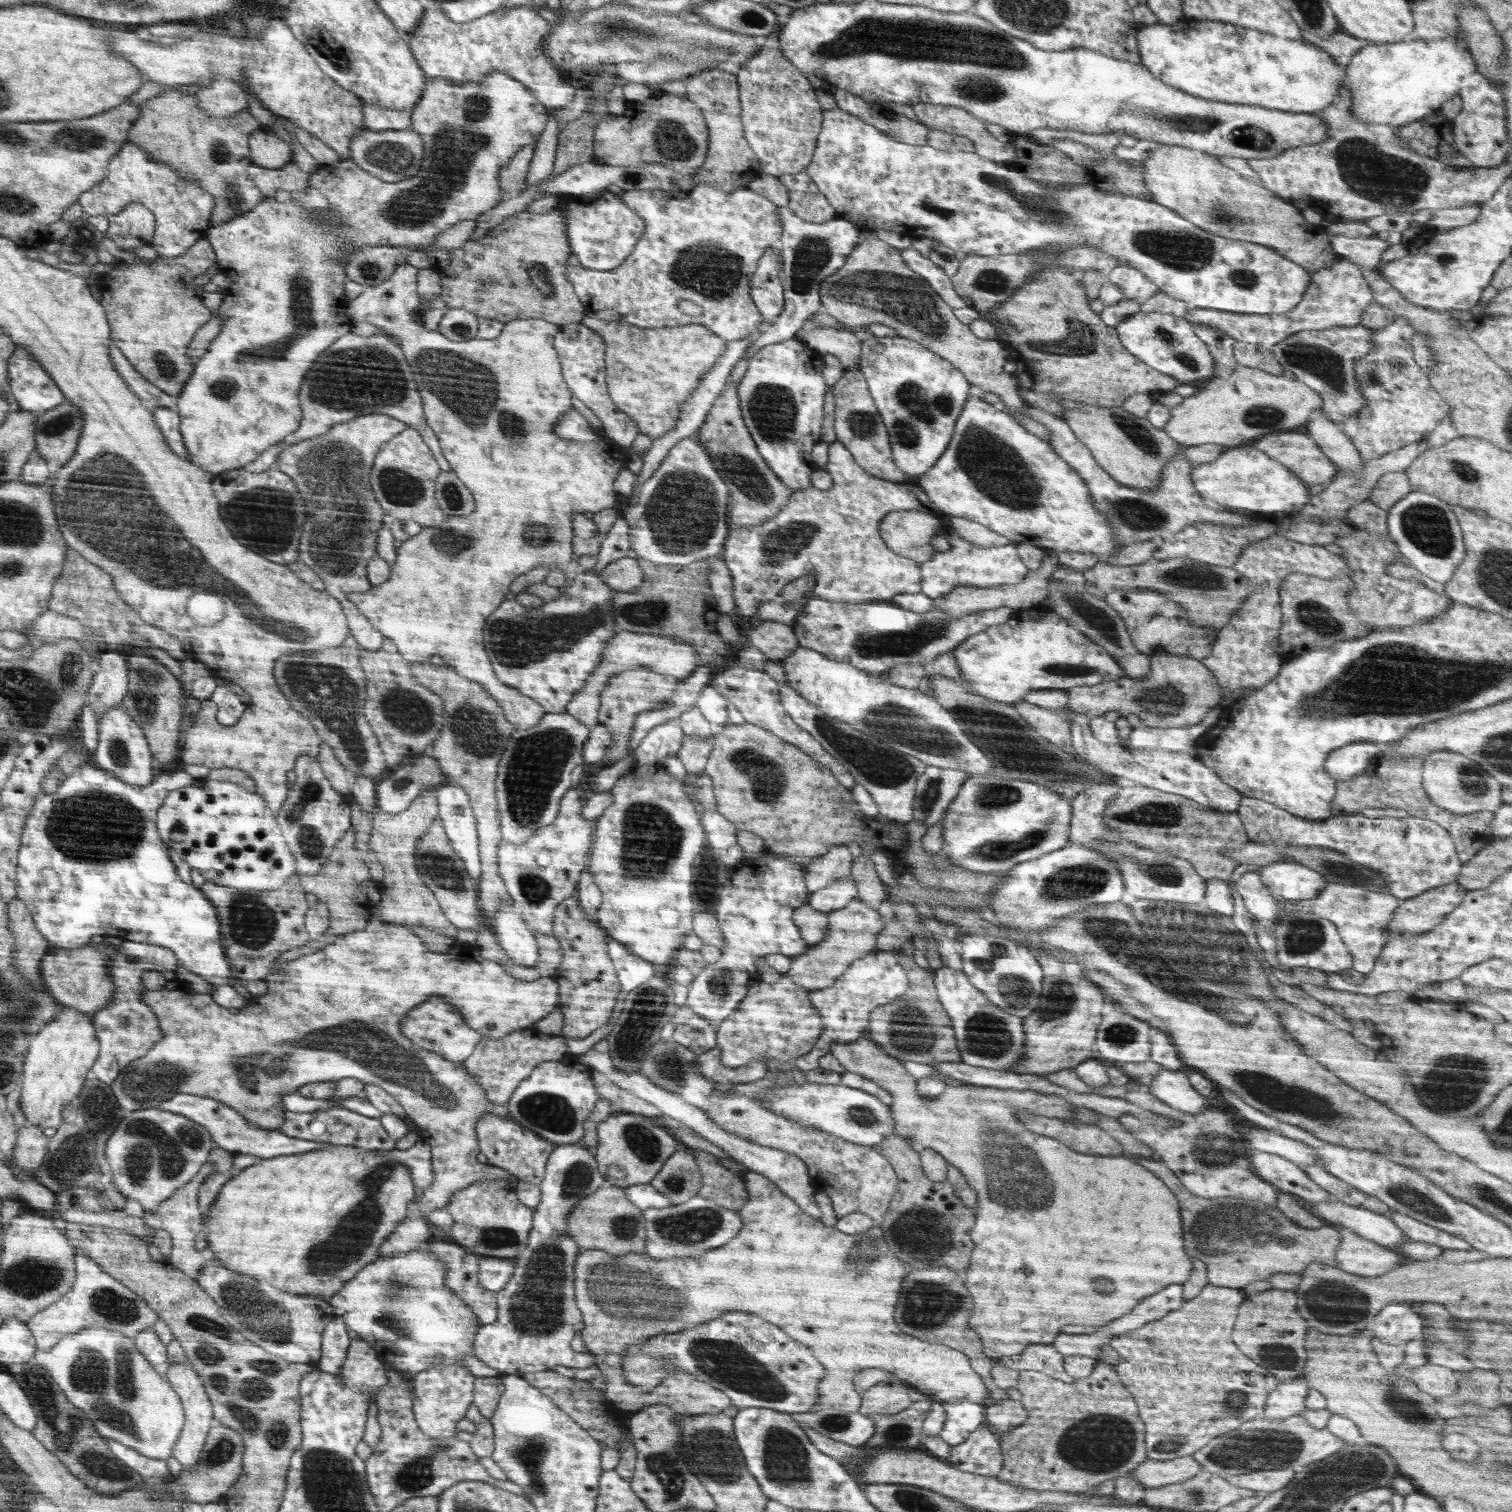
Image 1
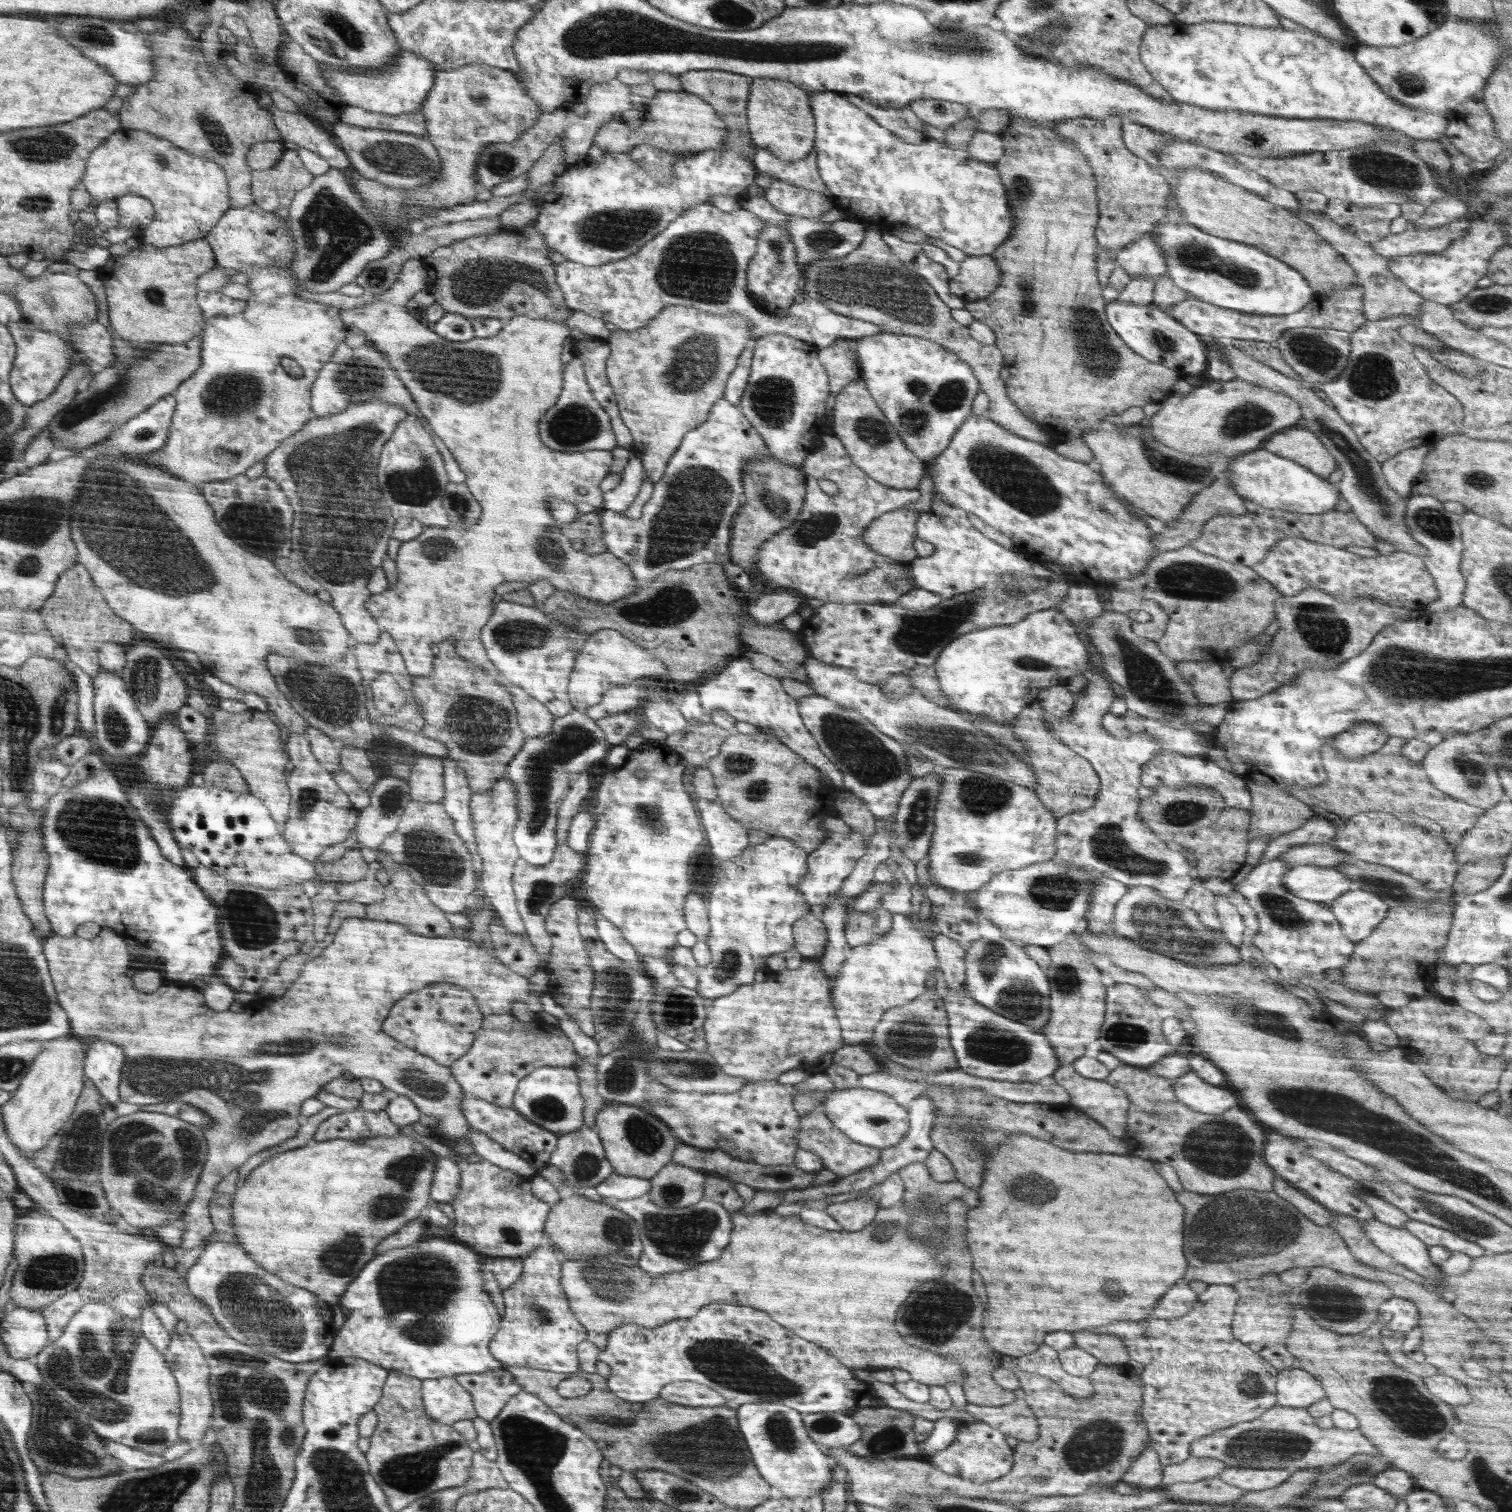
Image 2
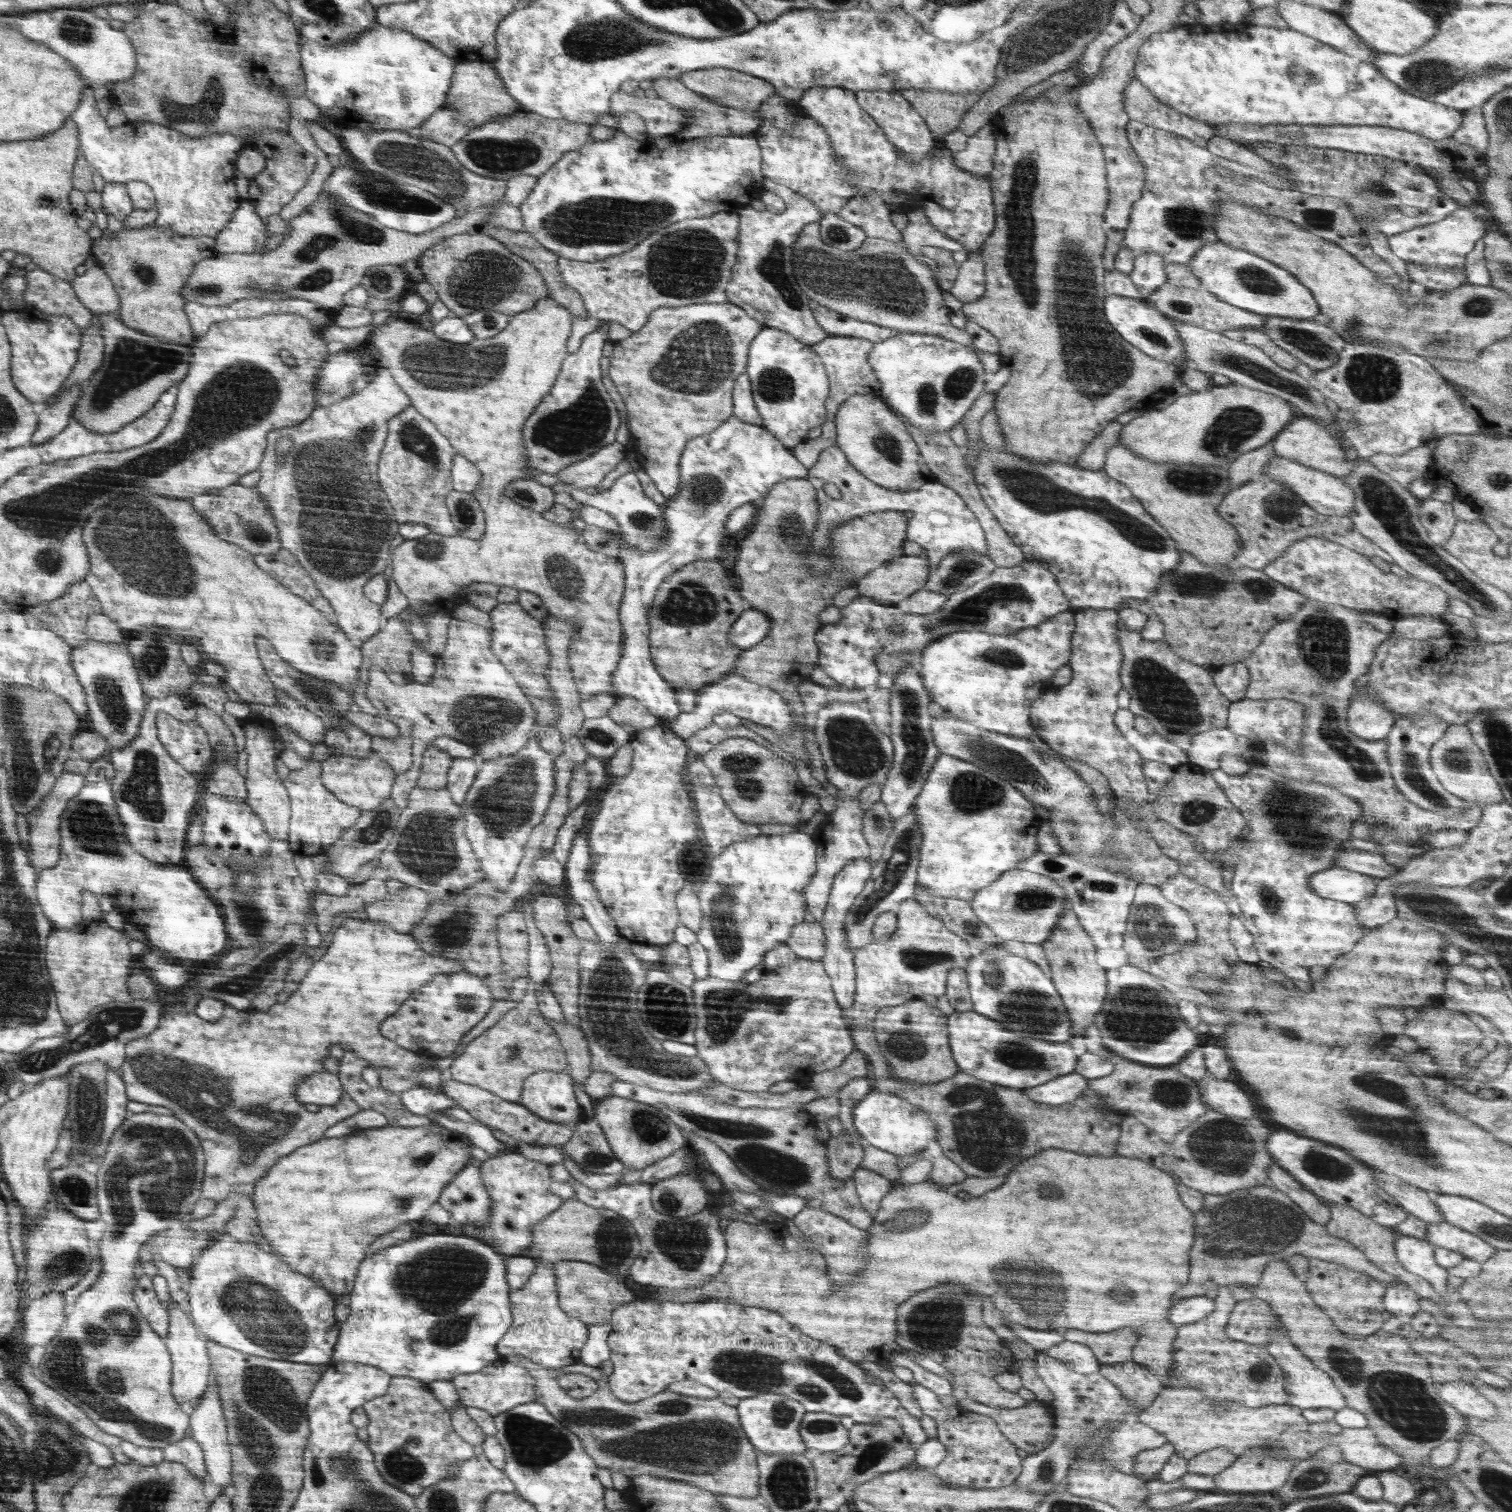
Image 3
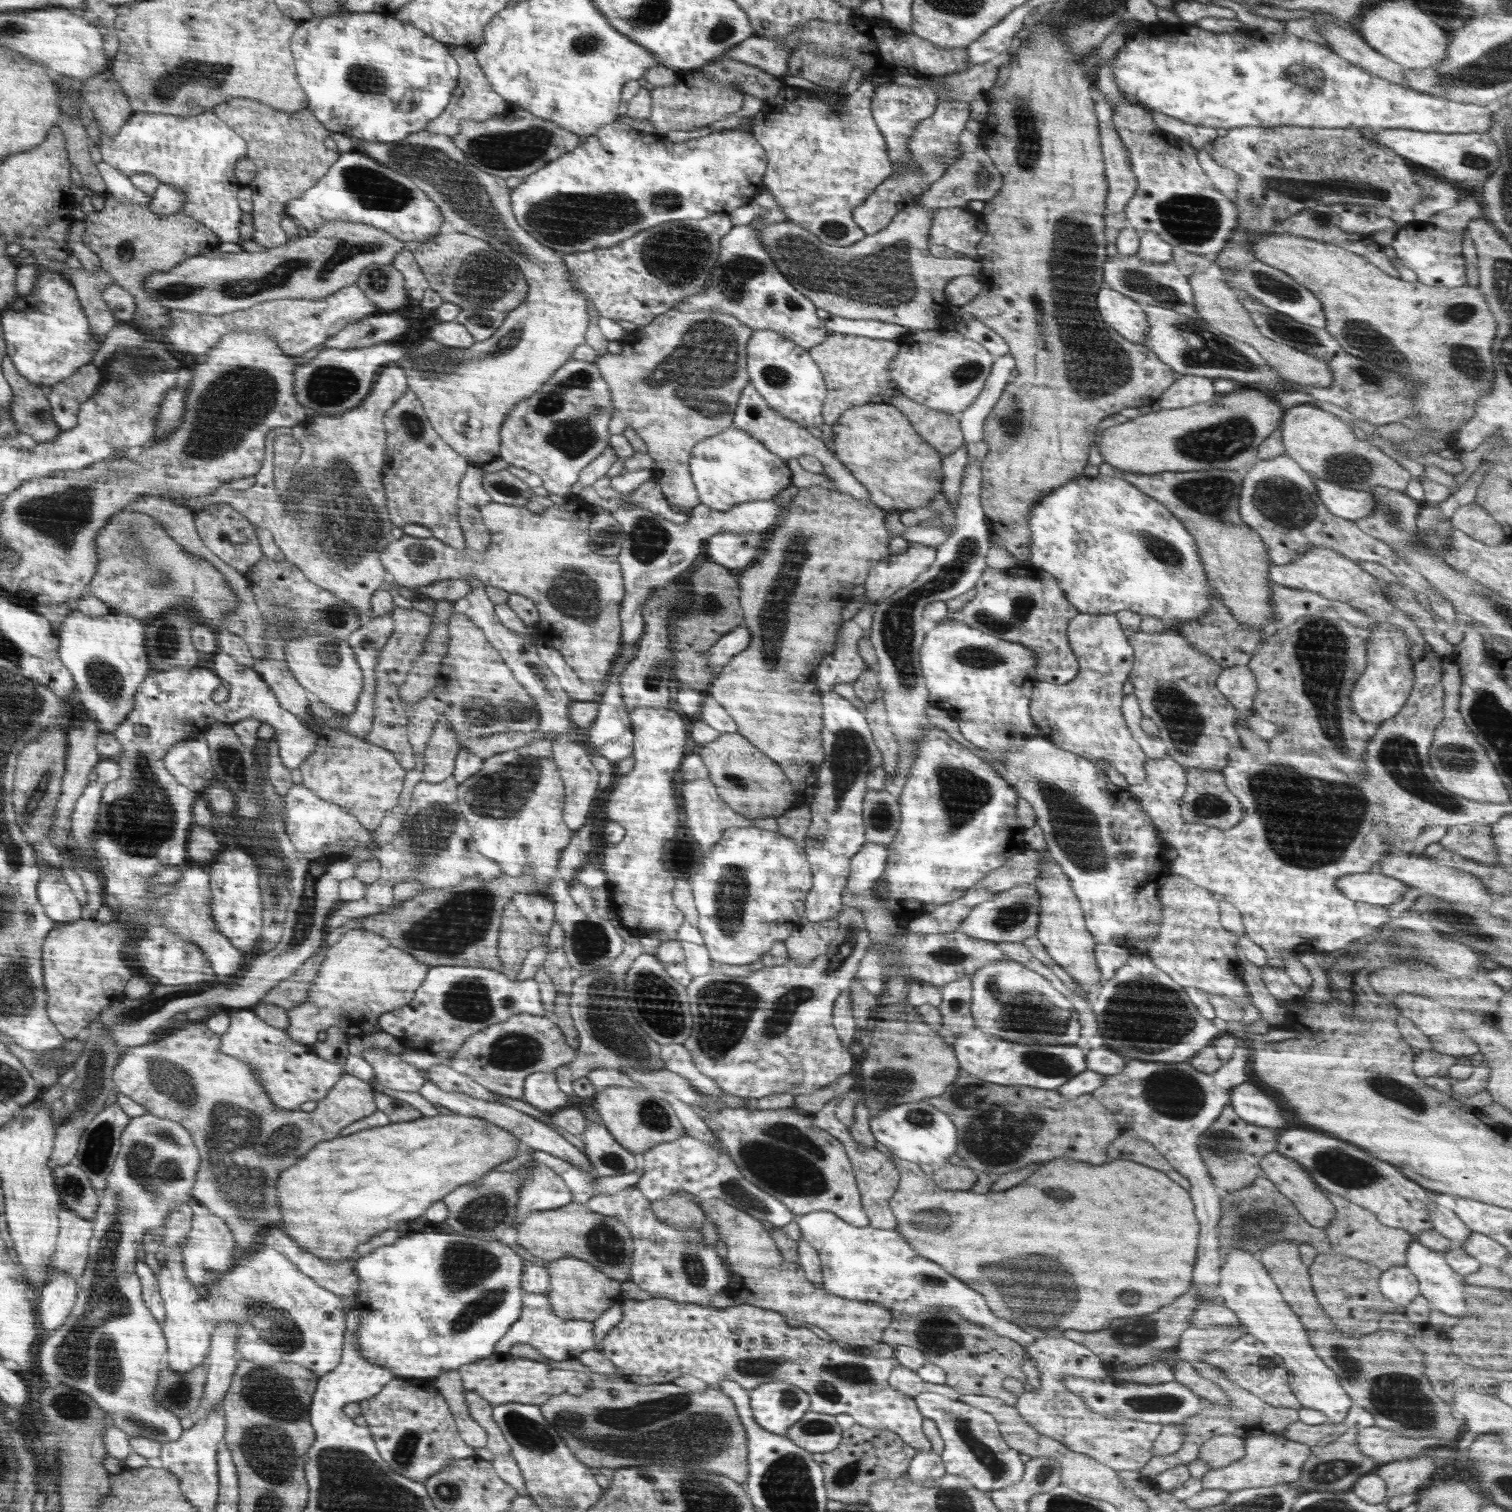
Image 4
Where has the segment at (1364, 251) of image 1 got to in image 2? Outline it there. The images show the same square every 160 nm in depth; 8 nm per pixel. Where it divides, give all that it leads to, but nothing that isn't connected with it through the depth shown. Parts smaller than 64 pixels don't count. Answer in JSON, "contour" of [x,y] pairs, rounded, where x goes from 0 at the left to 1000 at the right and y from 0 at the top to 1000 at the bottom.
{"contour":[[[974,143],[948,151],[931,151],[924,155],[919,154],[914,159],[906,161],[906,163],[919,171],[939,167],[954,167],[961,159],[969,155],[973,149],[972,145]]]}

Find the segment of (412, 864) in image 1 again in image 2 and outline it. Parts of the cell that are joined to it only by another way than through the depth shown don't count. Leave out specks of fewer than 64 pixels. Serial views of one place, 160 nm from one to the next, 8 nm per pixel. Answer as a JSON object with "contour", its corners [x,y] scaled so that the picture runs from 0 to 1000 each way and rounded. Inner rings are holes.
{"contour":[[[284,499],[276,501],[270,518],[272,530],[278,532],[292,530],[294,526],[294,502]],[[252,560],[248,562],[250,569],[258,580],[258,583],[253,587],[253,595],[252,597],[242,599],[243,606],[244,608],[260,609],[270,613],[274,617],[282,620],[295,620],[300,618],[300,612],[295,608],[295,603],[293,603],[288,599],[286,598],[282,589],[279,588],[271,576],[263,571],[260,567],[252,563]]]}

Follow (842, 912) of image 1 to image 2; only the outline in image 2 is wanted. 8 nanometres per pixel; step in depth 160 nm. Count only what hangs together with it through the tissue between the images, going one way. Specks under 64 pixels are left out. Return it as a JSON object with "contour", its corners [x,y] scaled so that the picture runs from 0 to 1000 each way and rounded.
{"contour":[[[585,601],[573,604],[562,602],[560,603],[560,612],[558,612],[558,618],[561,622],[561,626],[574,624],[579,620],[589,616],[590,611],[591,605]]]}

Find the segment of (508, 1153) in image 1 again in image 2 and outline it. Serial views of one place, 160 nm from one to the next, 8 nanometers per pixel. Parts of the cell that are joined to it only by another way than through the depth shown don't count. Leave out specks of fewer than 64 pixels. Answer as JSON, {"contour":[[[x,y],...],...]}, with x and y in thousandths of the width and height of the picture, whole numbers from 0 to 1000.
{"contour":[[[308,725],[305,733],[308,741],[310,741],[311,745],[313,745],[315,748],[321,750],[321,751],[331,757],[335,761],[339,761],[344,765],[345,767],[349,768],[349,770],[354,774],[354,776],[362,771],[363,766],[365,762],[368,761],[370,751],[347,739],[339,731],[328,731],[327,729],[318,726]]]}

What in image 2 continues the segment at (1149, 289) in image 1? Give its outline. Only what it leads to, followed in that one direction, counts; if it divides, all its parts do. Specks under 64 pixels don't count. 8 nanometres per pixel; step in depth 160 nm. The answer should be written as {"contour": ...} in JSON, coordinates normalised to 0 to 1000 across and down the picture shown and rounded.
{"contour":[[[762,151],[751,159],[751,161],[741,164],[737,171],[739,176],[750,185],[757,182],[757,185],[765,185],[772,180],[770,166],[764,161]]]}

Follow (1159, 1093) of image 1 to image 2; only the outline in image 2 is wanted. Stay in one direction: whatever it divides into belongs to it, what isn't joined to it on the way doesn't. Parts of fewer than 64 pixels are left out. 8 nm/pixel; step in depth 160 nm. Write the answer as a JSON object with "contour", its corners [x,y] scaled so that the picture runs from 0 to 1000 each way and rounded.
{"contour":[[[790,708],[782,710],[776,715],[779,729],[796,737],[807,737],[813,733],[819,731],[815,722],[808,719],[797,716]]]}

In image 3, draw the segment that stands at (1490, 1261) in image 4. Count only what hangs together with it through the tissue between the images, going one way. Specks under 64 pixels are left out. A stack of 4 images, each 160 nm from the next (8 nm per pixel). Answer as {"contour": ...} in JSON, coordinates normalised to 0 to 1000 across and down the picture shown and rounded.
{"contour":[[[956,808],[944,809],[942,820],[950,825],[964,828],[969,832],[978,835],[983,835],[990,827],[986,823],[981,821],[974,815]]]}

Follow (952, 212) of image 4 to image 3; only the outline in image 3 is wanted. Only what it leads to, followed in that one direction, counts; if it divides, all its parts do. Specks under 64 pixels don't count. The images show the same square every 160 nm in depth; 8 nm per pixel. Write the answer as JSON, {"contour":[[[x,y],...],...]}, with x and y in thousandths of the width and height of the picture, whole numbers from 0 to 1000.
{"contour":[[[610,139],[603,140],[600,142],[600,144],[601,148],[596,153],[596,157],[601,164],[620,163],[630,167],[638,165],[637,161],[626,157],[626,155],[616,149],[613,143],[610,142]]]}

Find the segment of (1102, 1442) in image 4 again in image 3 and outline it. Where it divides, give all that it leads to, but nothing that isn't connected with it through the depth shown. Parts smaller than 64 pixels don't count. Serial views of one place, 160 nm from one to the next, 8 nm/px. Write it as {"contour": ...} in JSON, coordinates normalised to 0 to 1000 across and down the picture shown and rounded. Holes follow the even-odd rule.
{"contour":[[[704,886],[702,888],[691,893],[691,896],[702,901],[710,908],[723,909],[727,906],[724,896],[720,890]],[[745,939],[739,943],[738,946],[735,946],[735,948],[733,950],[733,954],[730,956],[727,958],[728,963],[731,967],[733,967],[736,970],[738,970],[738,972],[743,974],[743,975],[749,976],[750,974],[751,963],[755,960],[763,958],[765,957],[770,956],[772,952],[767,947],[763,946],[761,943],[758,943],[753,939]]]}

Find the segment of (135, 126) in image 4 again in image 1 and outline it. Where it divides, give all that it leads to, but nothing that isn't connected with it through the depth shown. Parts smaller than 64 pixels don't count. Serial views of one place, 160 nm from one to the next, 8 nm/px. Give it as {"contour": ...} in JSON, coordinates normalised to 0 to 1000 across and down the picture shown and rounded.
{"contour":[[[83,95],[71,108],[71,115],[51,134],[58,143],[77,142],[86,135],[94,135],[102,142],[103,151],[99,160],[107,170],[122,169],[140,150],[142,131],[132,122],[121,118],[112,109],[103,106],[91,95]]]}

